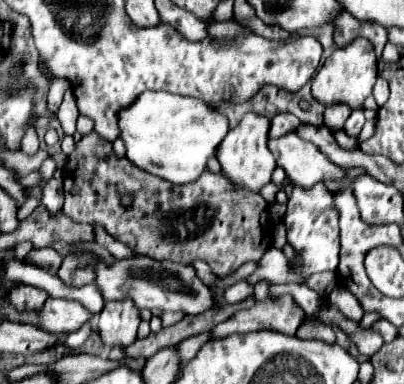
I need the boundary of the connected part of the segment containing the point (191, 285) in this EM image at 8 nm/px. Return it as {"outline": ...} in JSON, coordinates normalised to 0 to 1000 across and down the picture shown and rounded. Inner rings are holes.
{"outline":[[[210,628],[171,633],[176,654],[166,664],[181,664],[215,690],[235,690],[235,742],[245,747],[260,784],[319,779],[344,805],[453,810],[463,820],[493,820],[527,794],[517,747],[483,716],[483,701],[468,690],[443,690],[428,680],[384,680],[379,669],[364,669],[364,664],[285,674],[275,690],[265,690],[265,680],[250,664],[205,648],[210,638],[225,638],[225,633],[210,633]]]}

